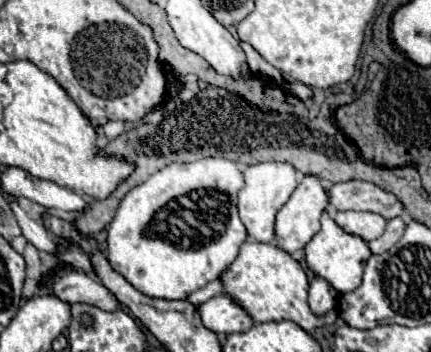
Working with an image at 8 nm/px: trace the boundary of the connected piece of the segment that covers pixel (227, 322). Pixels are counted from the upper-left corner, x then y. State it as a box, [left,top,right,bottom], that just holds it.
[199,292,253,334]

